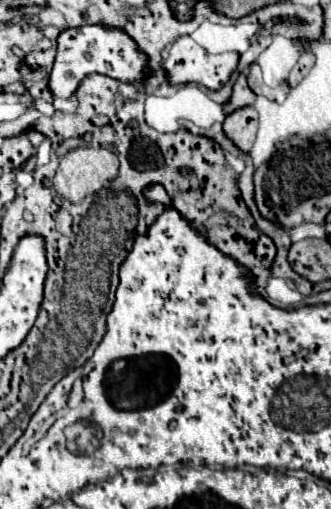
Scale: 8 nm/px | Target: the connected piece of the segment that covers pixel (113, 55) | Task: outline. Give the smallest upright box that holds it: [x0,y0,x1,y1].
[49,24,151,100]

